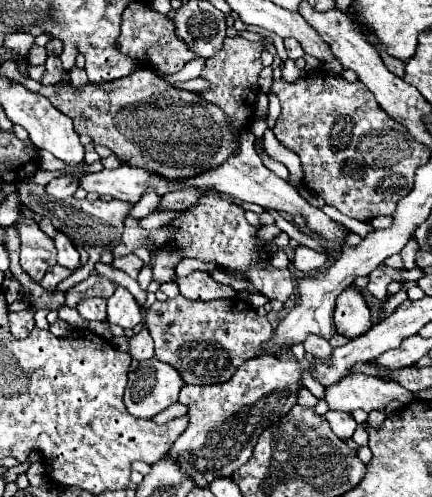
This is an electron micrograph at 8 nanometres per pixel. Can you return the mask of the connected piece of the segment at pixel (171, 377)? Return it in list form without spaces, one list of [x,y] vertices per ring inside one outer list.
[[[148,359],[146,363],[140,363],[136,371],[128,373],[124,393],[126,409],[138,419],[152,419],[178,401],[182,385],[182,377],[174,367],[158,363],[158,359]]]

